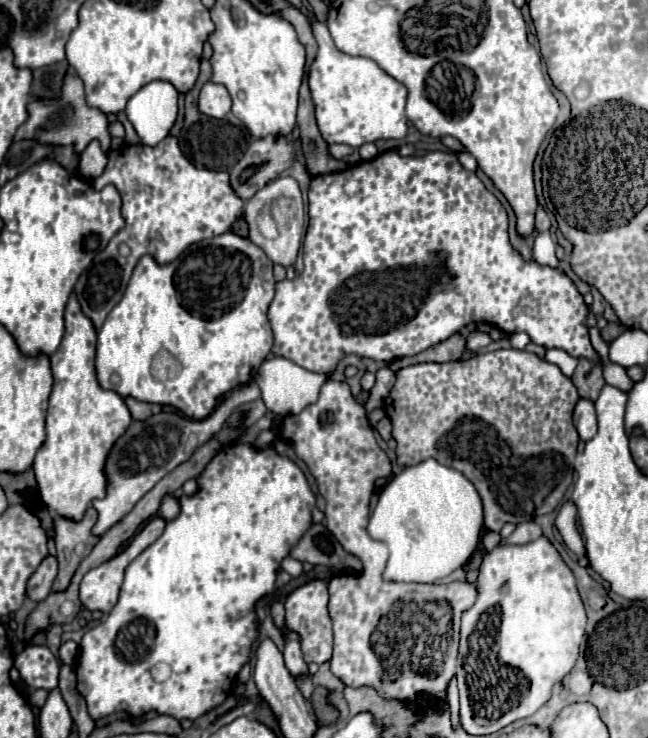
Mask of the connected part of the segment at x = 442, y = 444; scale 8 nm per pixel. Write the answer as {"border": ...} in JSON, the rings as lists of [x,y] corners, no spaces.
{"border":[[[514,348],[476,354],[468,360],[406,366],[396,372],[396,384],[384,400],[386,414],[392,420],[392,436],[398,442],[396,462],[400,466],[412,466],[434,458],[462,472],[482,498],[484,528],[490,532],[500,532],[506,522],[520,524],[550,514],[572,482],[574,456],[580,440],[572,424],[572,410],[580,396],[570,378],[566,386],[566,378],[556,364]]]}

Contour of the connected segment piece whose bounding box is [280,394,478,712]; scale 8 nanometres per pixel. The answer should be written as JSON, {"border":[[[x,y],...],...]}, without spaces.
{"border":[[[320,394],[312,408],[304,408],[298,416],[286,416],[280,426],[280,436],[292,440],[296,454],[308,464],[308,470],[318,482],[320,494],[326,498],[326,526],[332,536],[364,564],[360,578],[340,580],[340,594],[330,594],[330,618],[334,624],[334,654],[330,670],[346,686],[366,686],[378,692],[384,700],[400,700],[410,712],[422,710],[430,700],[438,712],[448,704],[448,684],[456,672],[456,654],[460,640],[460,618],[474,604],[478,590],[472,582],[450,584],[398,584],[384,582],[382,572],[388,562],[386,542],[370,538],[366,532],[370,516],[370,496],[378,478],[390,476],[390,460],[374,440],[374,430],[360,404],[352,394]]]}

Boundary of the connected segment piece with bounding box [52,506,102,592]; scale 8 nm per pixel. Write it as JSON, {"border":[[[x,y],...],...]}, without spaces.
{"border":[[[94,506],[86,510],[86,516],[80,522],[56,518],[56,538],[54,540],[56,540],[56,550],[58,550],[60,572],[52,586],[54,592],[66,590],[82,558],[86,558],[92,552],[92,548],[96,546],[96,542],[102,538],[102,536],[92,534],[96,520],[98,520],[98,512]]]}

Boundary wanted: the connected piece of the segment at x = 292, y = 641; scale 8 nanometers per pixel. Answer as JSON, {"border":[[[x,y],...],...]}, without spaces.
{"border":[[[288,634],[286,636],[286,642],[284,642],[284,662],[286,662],[286,668],[288,668],[292,678],[310,676],[308,664],[302,658],[302,650],[300,650],[300,642],[298,642],[296,634]]]}

